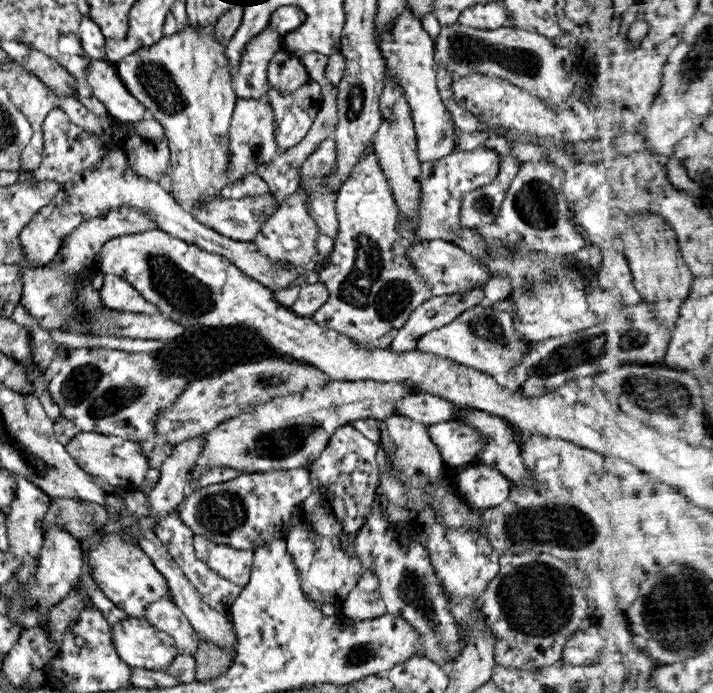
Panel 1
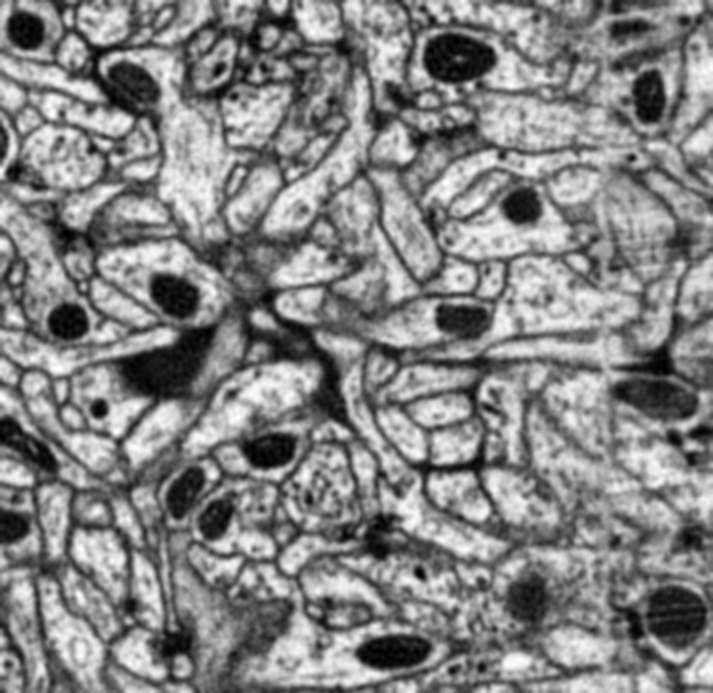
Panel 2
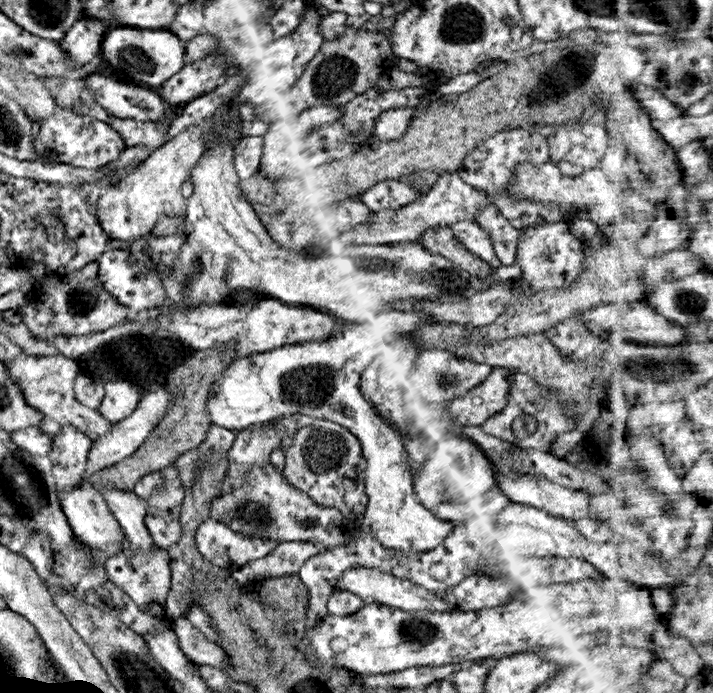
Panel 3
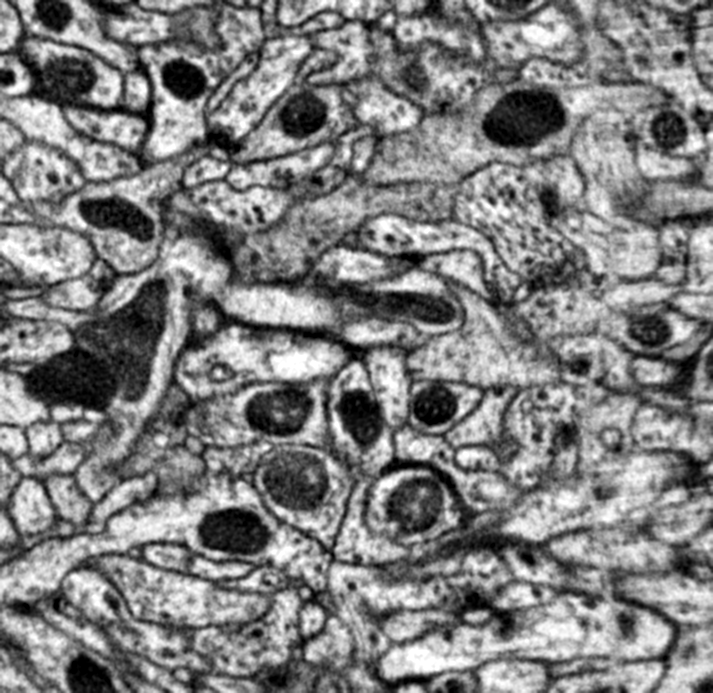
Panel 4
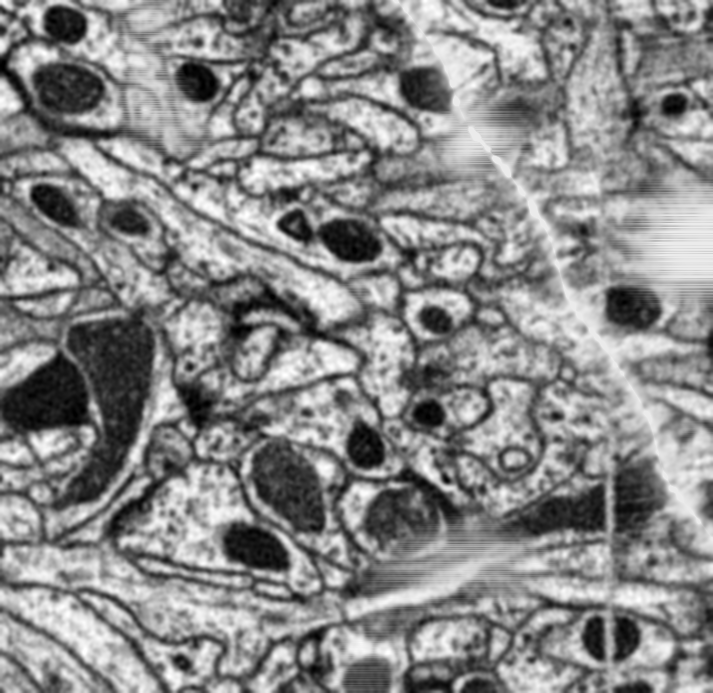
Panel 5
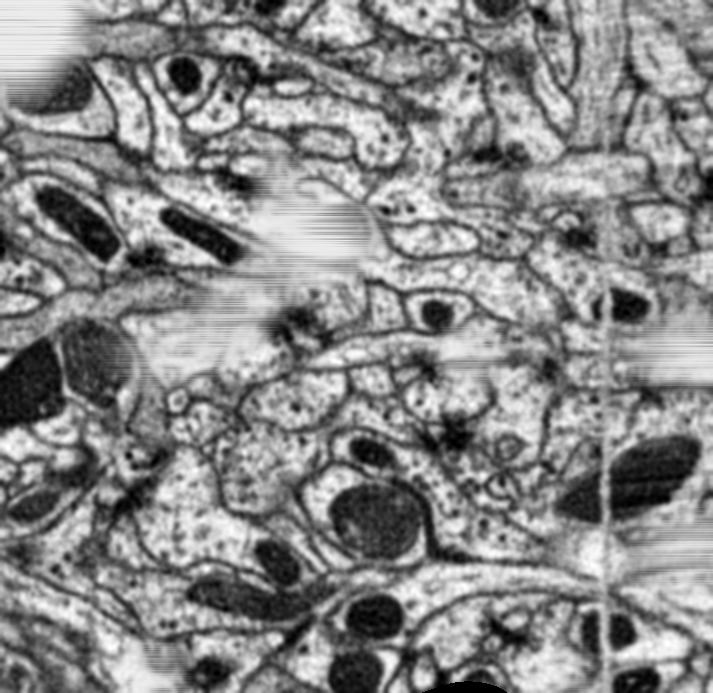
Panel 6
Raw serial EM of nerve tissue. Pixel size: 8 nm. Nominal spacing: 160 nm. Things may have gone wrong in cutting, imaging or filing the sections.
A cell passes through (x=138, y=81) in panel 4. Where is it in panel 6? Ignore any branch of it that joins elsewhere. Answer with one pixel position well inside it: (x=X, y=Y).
(x=133, y=135)

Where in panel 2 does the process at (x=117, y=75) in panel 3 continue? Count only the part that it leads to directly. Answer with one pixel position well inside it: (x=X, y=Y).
(x=196, y=164)

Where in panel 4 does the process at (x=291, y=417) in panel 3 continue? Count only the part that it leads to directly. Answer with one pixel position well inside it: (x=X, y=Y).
(x=235, y=461)

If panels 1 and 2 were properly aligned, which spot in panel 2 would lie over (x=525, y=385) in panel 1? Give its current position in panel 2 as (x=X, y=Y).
(x=516, y=389)

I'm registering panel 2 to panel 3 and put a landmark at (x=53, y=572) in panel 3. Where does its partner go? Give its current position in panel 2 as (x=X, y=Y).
(x=35, y=594)

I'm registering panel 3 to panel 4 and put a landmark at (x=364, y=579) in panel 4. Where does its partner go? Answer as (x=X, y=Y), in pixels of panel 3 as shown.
(x=390, y=566)

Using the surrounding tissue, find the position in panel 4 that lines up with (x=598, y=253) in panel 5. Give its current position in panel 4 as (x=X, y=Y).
(x=607, y=272)

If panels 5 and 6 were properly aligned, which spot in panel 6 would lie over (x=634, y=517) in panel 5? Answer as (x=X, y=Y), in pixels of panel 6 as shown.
(x=630, y=511)

